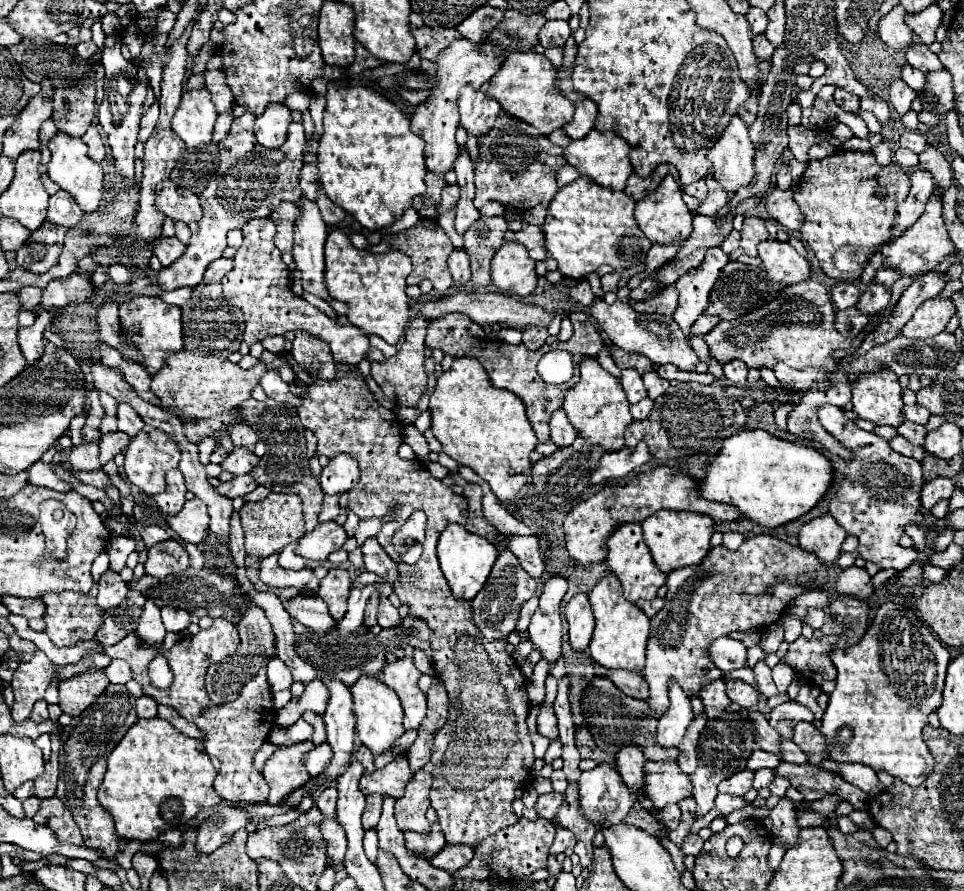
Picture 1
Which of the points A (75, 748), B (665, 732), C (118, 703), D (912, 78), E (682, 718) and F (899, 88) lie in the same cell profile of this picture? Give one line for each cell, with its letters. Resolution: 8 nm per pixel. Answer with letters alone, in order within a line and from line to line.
A C
B E
D
F

